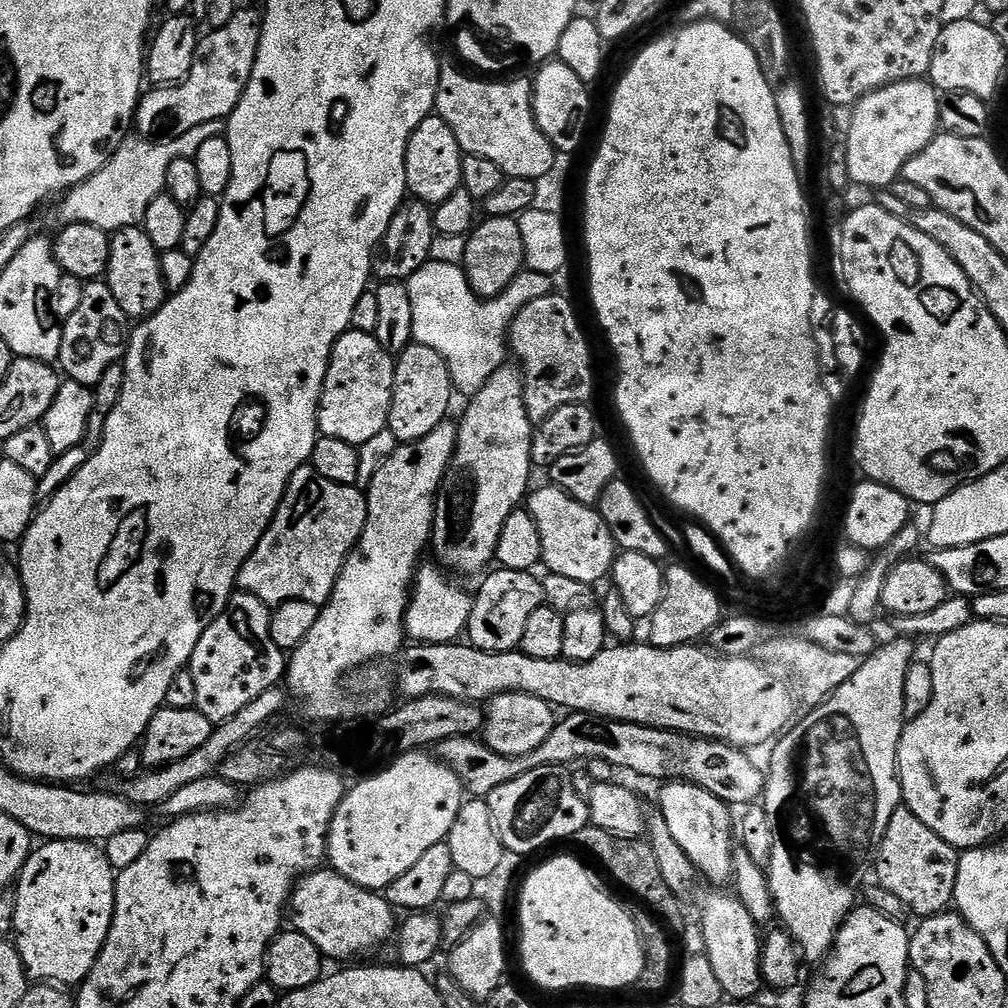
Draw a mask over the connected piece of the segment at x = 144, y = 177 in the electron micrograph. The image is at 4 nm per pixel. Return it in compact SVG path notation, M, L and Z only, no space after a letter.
M211 120L202 126L194 126L194 130L190 130L186 136L160 138L155 142L148 138L125 140L124 145L108 159L105 168L64 193L59 201L59 223L98 226L98 230L109 234L143 225L150 202L165 195L166 170L170 162L179 156L189 155L201 140L214 138L221 135L221 132L221 121Z

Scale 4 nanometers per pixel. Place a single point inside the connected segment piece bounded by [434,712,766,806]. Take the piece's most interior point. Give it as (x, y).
(727, 772)

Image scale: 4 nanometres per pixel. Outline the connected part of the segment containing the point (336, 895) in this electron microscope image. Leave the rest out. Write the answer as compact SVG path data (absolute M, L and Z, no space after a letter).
M317 870L297 880L290 901L290 924L306 934L329 961L352 962L355 956L364 956L384 943L385 947L393 939L398 916L379 891L358 886L337 872Z

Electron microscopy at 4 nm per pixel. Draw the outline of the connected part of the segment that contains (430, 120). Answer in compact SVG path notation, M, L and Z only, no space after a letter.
M435 114L427 116L416 127L408 140L404 161L408 192L423 204L435 206L446 202L446 198L450 198L454 190L461 188L464 156L460 151L458 138L454 138L454 130L450 130L450 126L446 126L446 122L440 116Z

